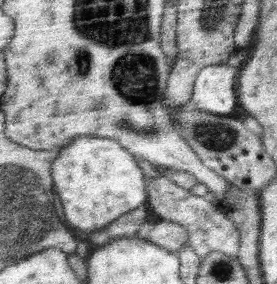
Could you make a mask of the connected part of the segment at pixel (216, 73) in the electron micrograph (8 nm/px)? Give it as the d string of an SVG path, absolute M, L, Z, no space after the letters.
M210 64L197 75L190 99L198 110L208 114L230 116L236 109L236 75L238 69L228 64Z

